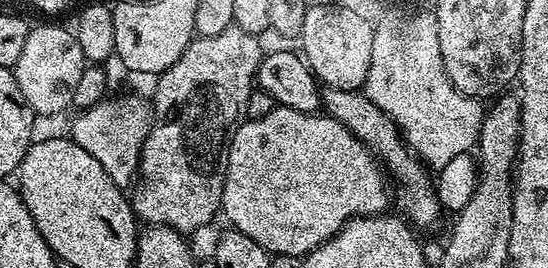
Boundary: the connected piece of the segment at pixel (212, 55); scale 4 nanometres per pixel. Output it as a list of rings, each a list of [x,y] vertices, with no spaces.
[[[235,24],[229,26],[227,32],[219,32],[219,36],[194,37],[183,56],[156,79],[157,91],[151,97],[153,125],[141,149],[139,181],[132,187],[133,194],[131,190],[133,212],[142,223],[190,232],[218,217],[229,145],[245,118],[245,105],[255,89],[257,69],[263,57],[261,41],[258,35],[243,32],[243,28]]]

